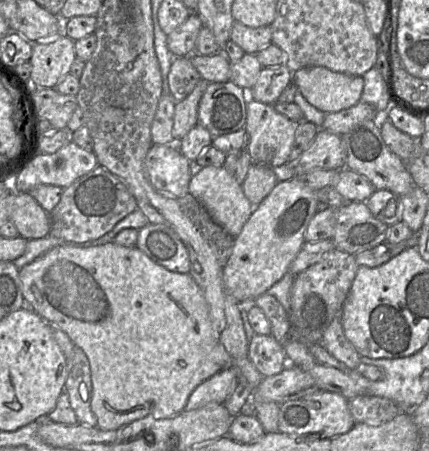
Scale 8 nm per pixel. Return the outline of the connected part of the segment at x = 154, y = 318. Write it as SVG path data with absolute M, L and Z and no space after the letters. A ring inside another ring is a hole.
M113 241L97 246L63 243L21 268L19 270L19 278L25 306L32 309L50 325L55 325L65 332L74 345L80 347L86 354L90 364L92 382L91 410L97 418L97 427L102 430L115 430L150 415L155 418L169 418L181 413L185 410L188 398L193 390L203 381L225 368L235 368L239 374L239 380L246 381L253 391L255 391L264 378L249 356L233 359L227 352L220 341L219 333L212 325L209 306L203 291L194 278L189 273L168 270L149 258L136 246L126 247L118 245Z

